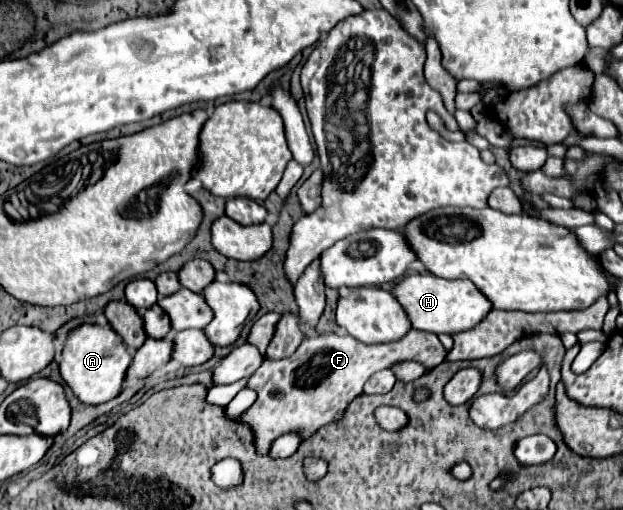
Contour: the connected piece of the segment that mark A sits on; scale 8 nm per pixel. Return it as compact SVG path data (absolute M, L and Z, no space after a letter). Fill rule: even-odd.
M81 324L73 328L65 340L59 372L81 402L103 404L121 392L121 382L129 364L131 354L127 352L127 348L123 348L123 340L117 332L113 332L113 328L97 324Z

